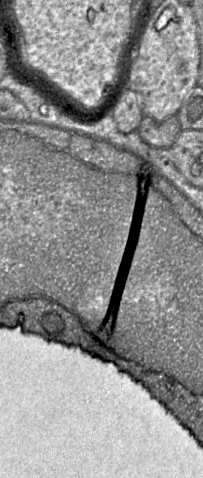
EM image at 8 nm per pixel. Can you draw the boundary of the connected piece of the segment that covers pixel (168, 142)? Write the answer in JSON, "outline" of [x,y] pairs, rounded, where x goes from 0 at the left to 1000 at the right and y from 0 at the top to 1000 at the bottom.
{"outline":[[[867,241],[803,253],[768,253],[744,245],[709,243],[680,266],[695,289],[764,310],[837,310],[892,272]]]}

